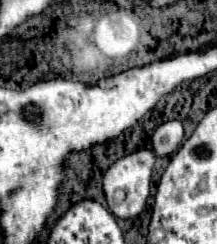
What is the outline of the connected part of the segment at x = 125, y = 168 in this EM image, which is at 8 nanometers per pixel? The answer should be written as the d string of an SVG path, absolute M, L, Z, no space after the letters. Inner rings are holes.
M141 148L122 156L105 172L102 181L104 189L106 187L114 189L110 190L110 194L106 194L106 202L112 214L127 220L138 217L146 209L146 198L150 196L150 174L152 174L155 161L156 156L152 154L151 149Z

